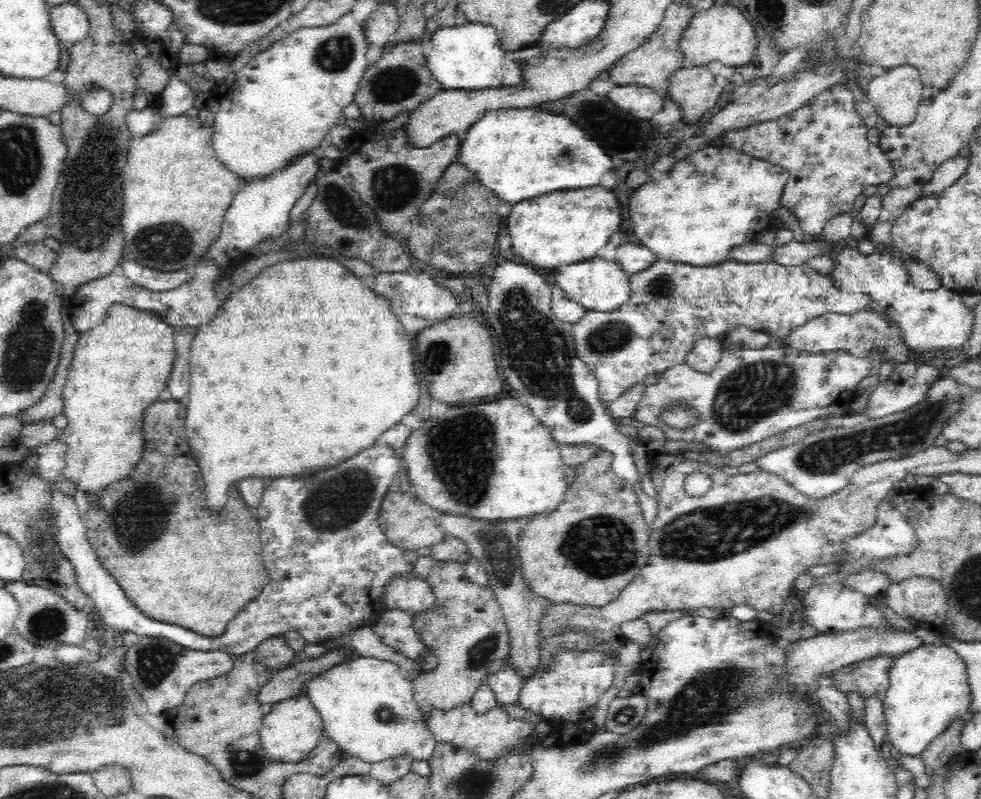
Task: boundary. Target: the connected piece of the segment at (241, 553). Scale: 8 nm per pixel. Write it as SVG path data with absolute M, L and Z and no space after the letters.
M162 400L156 402L152 406L148 406L144 410L144 418L142 418L142 440L144 440L144 454L142 460L136 468L136 472L132 472L130 478L126 478L120 482L113 482L108 488L104 488L98 499L104 505L104 509L96 515L92 515L85 511L86 534L88 541L91 542L92 549L98 555L102 566L118 581L125 595L132 601L132 604L150 618L160 622L176 623L185 629L194 631L202 636L214 638L220 636L228 626L229 622L238 614L238 611L253 598L261 593L265 583L269 581L264 561L262 560L262 543L260 543L259 523L254 511L246 505L243 498L234 498L228 496L226 506L220 512L212 512L206 504L206 494L204 494L204 480L202 480L202 472L196 458L190 451L188 440L185 433L185 420L187 416L187 408L182 406L175 400Z

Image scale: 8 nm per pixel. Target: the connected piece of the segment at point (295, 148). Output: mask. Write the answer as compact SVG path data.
M350 11L346 14L341 15L340 18L336 19L336 22L328 23L326 26L321 27L300 27L296 30L291 30L290 34L286 35L272 44L272 46L265 48L263 52L259 52L254 55L246 66L243 66L238 72L233 73L231 78L228 79L229 84L223 84L220 86L220 92L216 92L216 98L222 98L216 100L218 102L218 109L215 111L215 119L213 124L212 146L216 152L216 156L230 168L234 170L236 174L244 176L242 180L260 178L270 174L273 170L278 170L289 162L291 158L308 151L313 151L318 148L324 140L326 133L335 125L335 120L343 113L343 108L348 106L353 101L354 93L356 92L358 83L363 77L364 71L366 70L366 64L368 64L368 52L369 41L366 37L364 30L364 22L356 22L356 16Z

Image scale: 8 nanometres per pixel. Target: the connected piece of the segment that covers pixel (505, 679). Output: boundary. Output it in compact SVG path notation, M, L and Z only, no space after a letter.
M510 661L498 672L489 675L487 685L495 694L494 698L498 702L498 706L519 704L519 694L523 687L523 682L516 676Z

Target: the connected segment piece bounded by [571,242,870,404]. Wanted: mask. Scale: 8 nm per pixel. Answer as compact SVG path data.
M638 242L637 246L618 246L615 261L629 276L628 303L612 312L587 311L571 328L576 354L587 363L599 383L601 400L611 404L626 392L640 388L647 375L662 373L684 363L686 353L697 338L719 340L732 325L744 325L785 342L792 330L808 319L826 313L854 314L870 303L868 295L840 290L832 275L822 275L806 264L780 266L771 260L758 263L726 260L710 266L692 266L660 260L649 248L638 246Z

